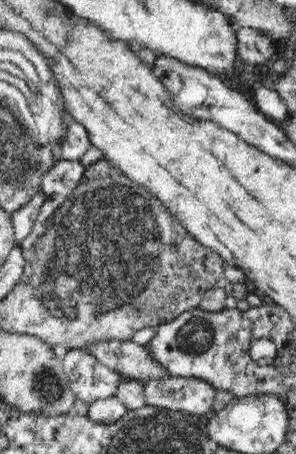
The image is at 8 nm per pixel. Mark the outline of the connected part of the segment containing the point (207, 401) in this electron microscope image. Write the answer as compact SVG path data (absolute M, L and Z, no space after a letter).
M173 376L144 384L146 406L199 416L213 409L213 387L203 380Z

